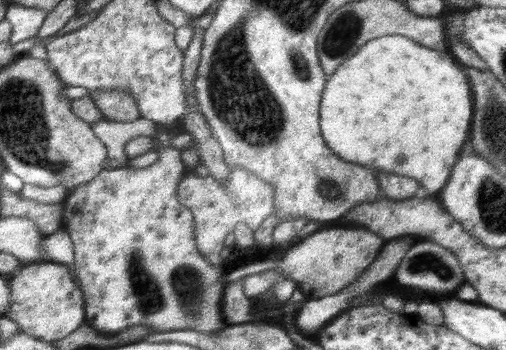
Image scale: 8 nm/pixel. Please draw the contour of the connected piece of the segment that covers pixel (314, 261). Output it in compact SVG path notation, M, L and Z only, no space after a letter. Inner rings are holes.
M287 216L287 218L283 218L283 220L277 222L277 225L275 226L276 232L278 232L278 234L276 234L276 240L287 241L286 244L283 244L285 251L279 260L280 265L275 269L272 269L276 276L280 276L282 279L292 279L302 288L304 288L304 285L314 284L311 297L308 297L307 300L310 300L311 298L327 297L340 292L340 290L345 289L348 285L352 285L354 281L358 280L359 276L364 272L364 269L367 266L370 266L374 260L377 260L382 248L386 244L385 239L370 232L368 229L343 229L342 226L336 226L329 229L322 229L309 235L304 235L302 238L299 237L295 244L291 243L289 246L289 240L296 236L307 223L308 220L306 220L305 216L297 216L296 218Z

